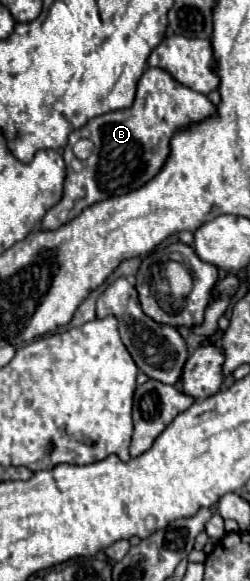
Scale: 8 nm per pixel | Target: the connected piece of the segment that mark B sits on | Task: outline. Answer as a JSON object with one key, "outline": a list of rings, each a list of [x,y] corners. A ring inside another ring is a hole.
{"outline":[[[147,68],[137,84],[137,96],[129,110],[115,110],[97,116],[69,136],[69,144],[63,152],[67,166],[63,198],[47,210],[43,230],[59,228],[73,220],[83,208],[111,196],[133,192],[147,184],[147,180],[153,180],[163,170],[163,164],[171,154],[171,136],[191,124],[215,116],[215,112],[217,108],[207,96],[181,86],[165,70]],[[79,138],[89,138],[95,144],[95,150],[87,160],[77,160],[71,154],[71,148]]]}

